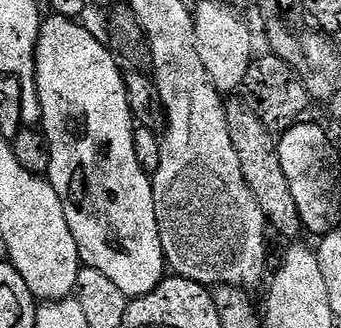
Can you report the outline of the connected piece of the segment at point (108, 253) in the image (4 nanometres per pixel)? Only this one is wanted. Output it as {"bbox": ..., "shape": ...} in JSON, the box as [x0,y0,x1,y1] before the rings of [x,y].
{"bbox":[35,16,165,300],"shape":[[[58,16],[42,23],[35,49],[35,84],[43,109],[42,133],[51,151],[49,181],[61,200],[65,220],[79,249],[79,261],[116,285],[128,300],[143,298],[165,277],[165,261],[149,174],[141,167],[134,146],[137,123],[132,117],[128,79],[119,71],[116,55],[78,21]]]}

